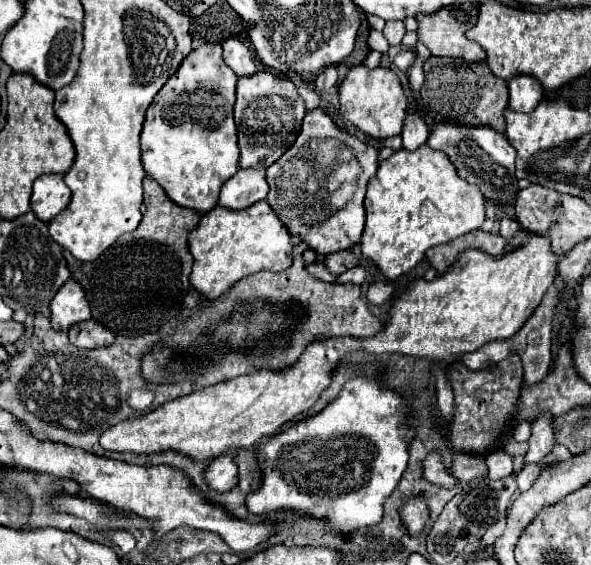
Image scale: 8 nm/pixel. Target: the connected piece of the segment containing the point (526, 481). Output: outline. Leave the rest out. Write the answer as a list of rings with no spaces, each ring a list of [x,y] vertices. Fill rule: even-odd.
[[[529,464],[529,466],[525,466],[525,468],[517,474],[519,492],[525,492],[525,490],[537,480],[537,476],[539,476],[541,470],[543,470],[543,466],[539,466],[539,464]]]

